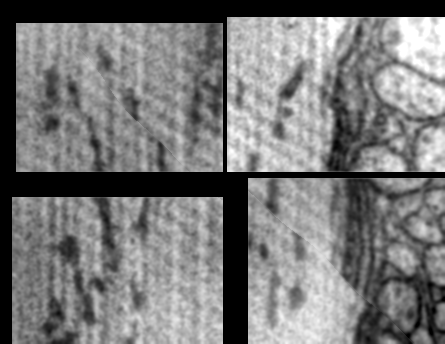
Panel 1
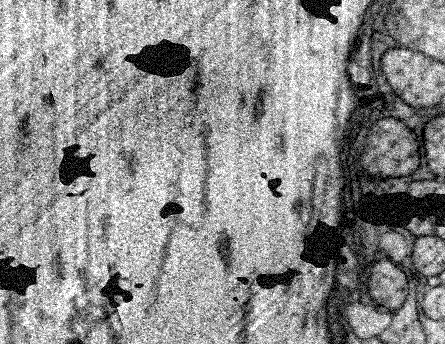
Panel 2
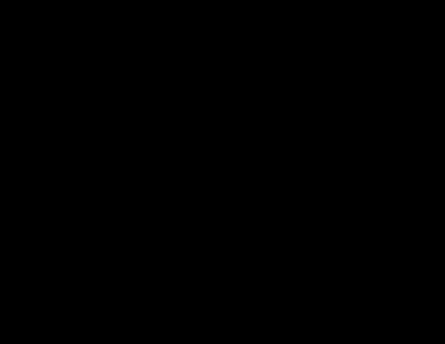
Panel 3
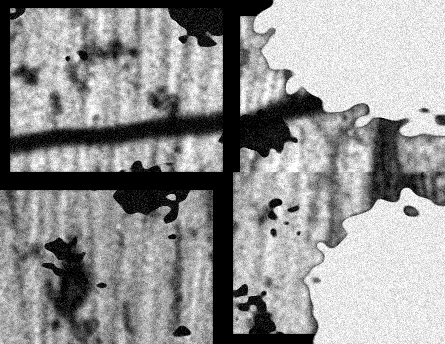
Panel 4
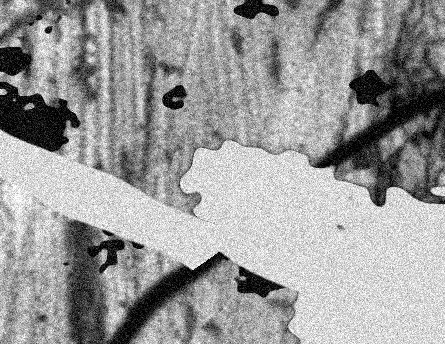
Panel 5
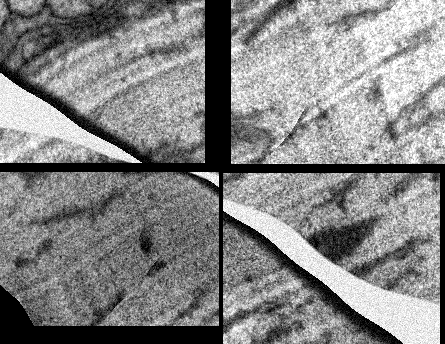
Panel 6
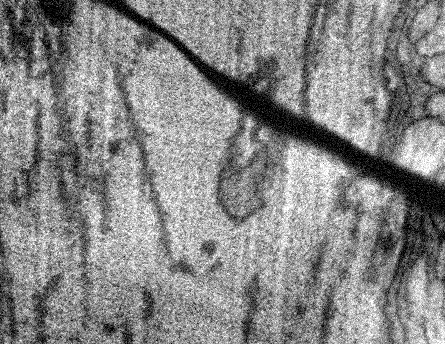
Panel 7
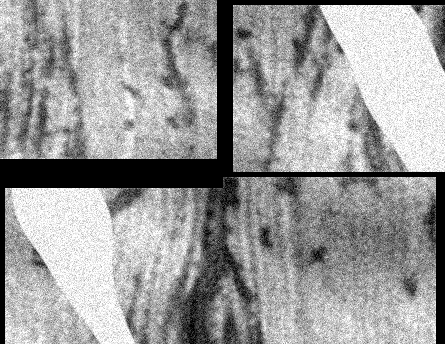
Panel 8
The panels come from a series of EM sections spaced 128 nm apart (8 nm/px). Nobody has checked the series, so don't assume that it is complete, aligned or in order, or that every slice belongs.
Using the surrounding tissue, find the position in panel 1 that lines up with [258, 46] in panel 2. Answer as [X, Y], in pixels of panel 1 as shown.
[255, 68]

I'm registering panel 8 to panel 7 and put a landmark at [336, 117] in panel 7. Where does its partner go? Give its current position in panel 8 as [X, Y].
[146, 275]

